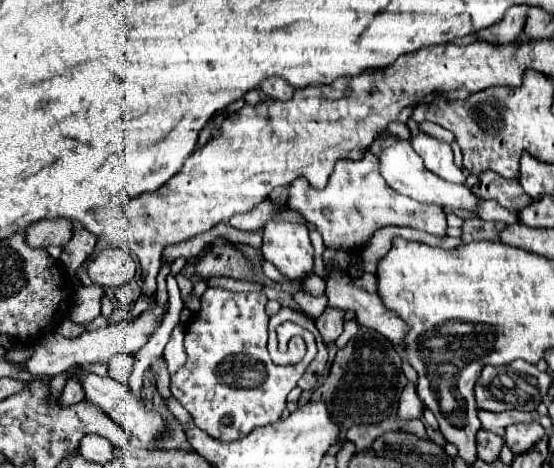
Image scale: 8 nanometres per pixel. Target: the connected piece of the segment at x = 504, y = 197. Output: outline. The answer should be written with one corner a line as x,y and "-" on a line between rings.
484,171
478,177
478,183
472,187
472,191
476,195
482,195
482,199
498,201
498,205
502,205
508,211
520,211
532,201
532,197
528,197
522,191
516,179
504,179
494,171

